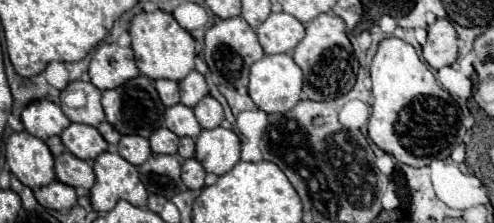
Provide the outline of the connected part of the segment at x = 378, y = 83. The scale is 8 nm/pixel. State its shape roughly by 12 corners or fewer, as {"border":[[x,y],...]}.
{"border":[[382,39],[370,139],[400,163],[448,159],[460,105],[414,47]]}

